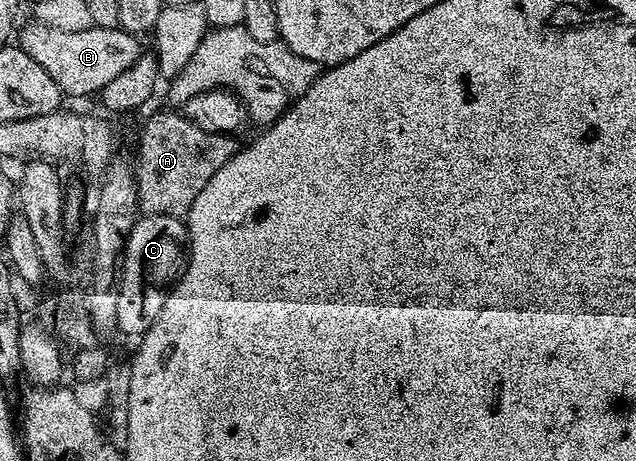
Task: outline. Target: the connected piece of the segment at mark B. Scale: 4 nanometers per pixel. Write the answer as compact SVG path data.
M29 22L21 32L19 47L47 74L51 74L51 82L59 86L66 97L93 96L96 97L114 79L123 74L143 54L143 48L136 35L126 32L124 28L95 28L78 30L76 34L67 34L67 30L51 30L51 26Z

